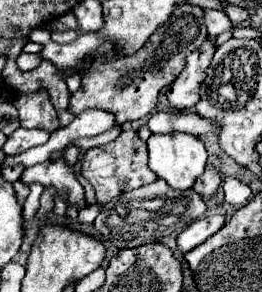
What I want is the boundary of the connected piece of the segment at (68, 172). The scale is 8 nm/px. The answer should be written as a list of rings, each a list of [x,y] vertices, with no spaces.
[[[64,157],[54,159],[54,161],[44,161],[40,165],[24,169],[20,181],[24,185],[40,183],[42,187],[54,187],[56,195],[66,193],[68,207],[76,207],[78,211],[88,205],[84,199],[84,187],[78,183],[74,167],[68,165]]]

